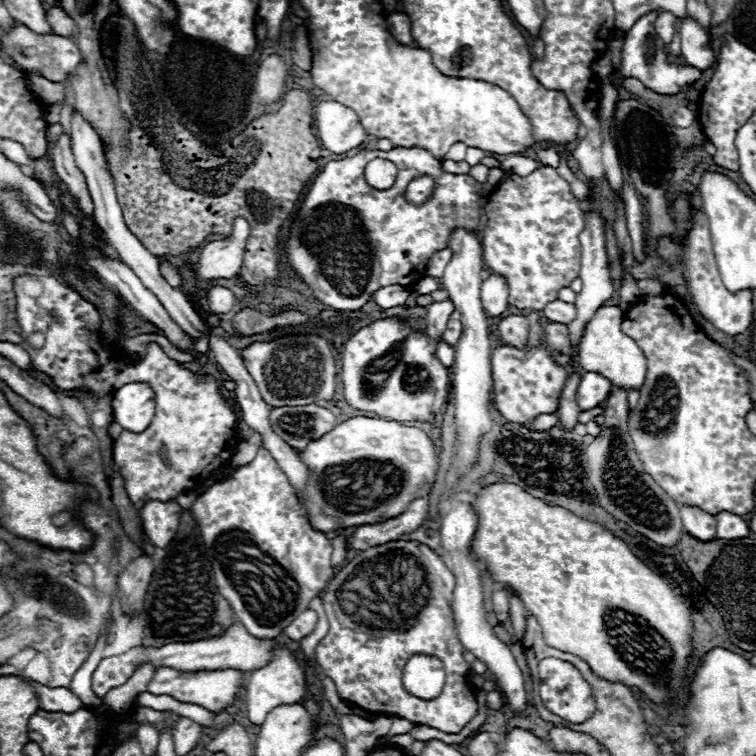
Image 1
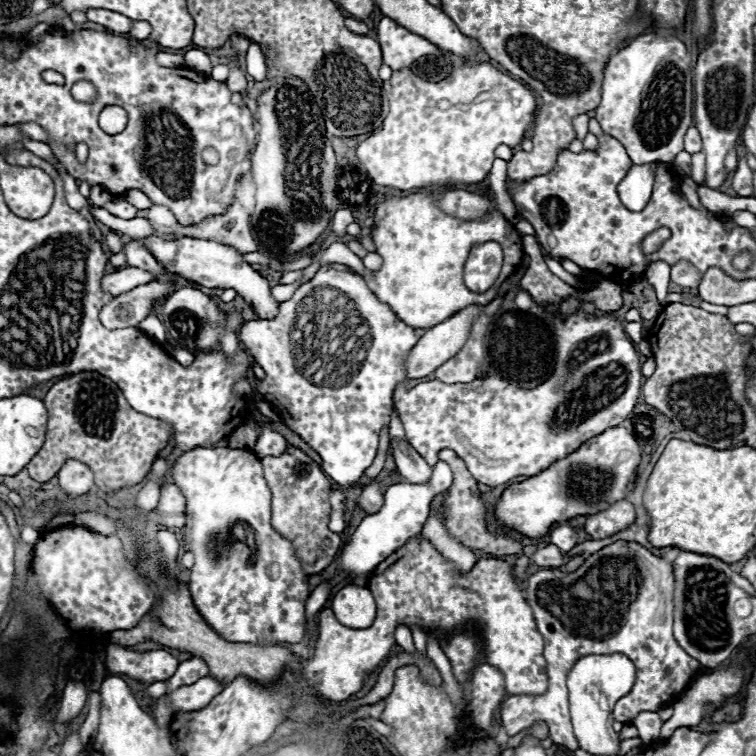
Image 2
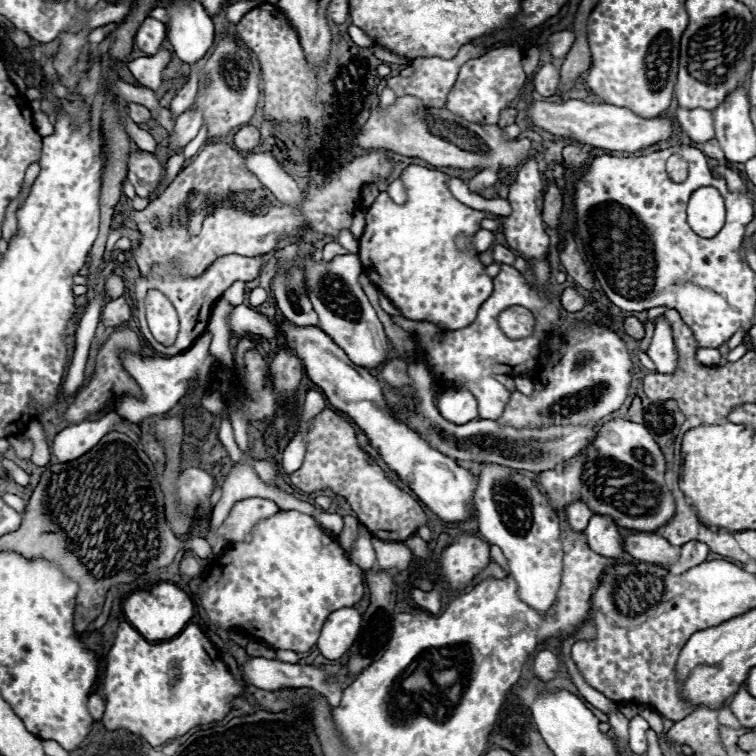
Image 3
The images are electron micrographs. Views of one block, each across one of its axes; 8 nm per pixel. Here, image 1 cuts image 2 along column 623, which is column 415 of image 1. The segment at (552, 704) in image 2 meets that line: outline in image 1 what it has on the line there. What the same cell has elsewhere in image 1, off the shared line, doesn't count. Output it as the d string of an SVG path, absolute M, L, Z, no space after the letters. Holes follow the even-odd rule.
M416 540L386 542L356 552L338 574L334 574L322 596L330 630L316 646L316 658L334 680L344 702L458 734L476 716L478 704L472 688L466 686L470 664L462 658L462 644L456 626L452 626L452 612L448 610L446 614L446 610L440 610L442 606L434 602L442 600L442 580L434 570L434 566L442 566L440 562L440 556L430 546ZM338 618L352 618L354 624L358 622L358 626L366 628L354 632ZM414 654L436 656L444 662L448 680L436 700L406 700L406 690L398 690L404 664Z

